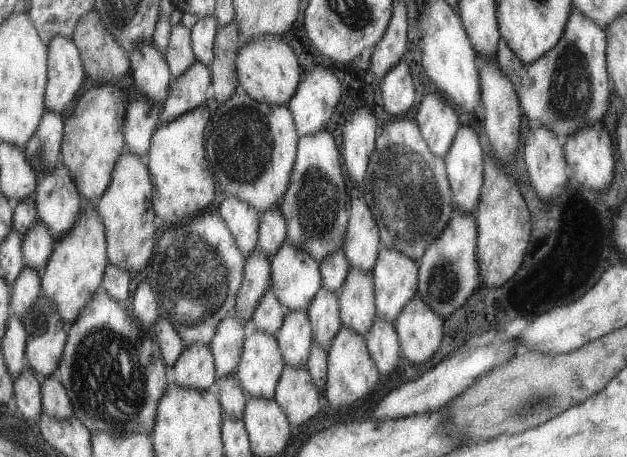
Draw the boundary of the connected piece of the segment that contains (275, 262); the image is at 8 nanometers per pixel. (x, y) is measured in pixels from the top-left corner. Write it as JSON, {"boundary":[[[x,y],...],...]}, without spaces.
{"boundary":[[[284,239],[280,248],[271,256],[271,287],[277,299],[290,311],[303,310],[322,286],[319,262],[305,250],[298,248],[290,239]]]}

